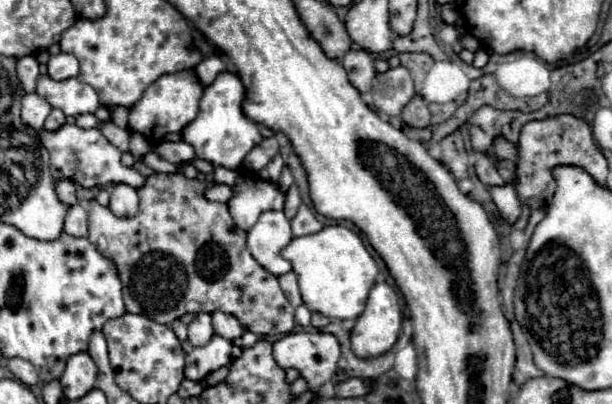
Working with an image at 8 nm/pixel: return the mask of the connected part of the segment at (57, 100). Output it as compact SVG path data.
M47 73L39 75L37 93L41 93L41 97L45 97L51 107L59 107L61 111L65 111L67 117L95 113L101 105L95 89L81 83L77 77L55 81Z

